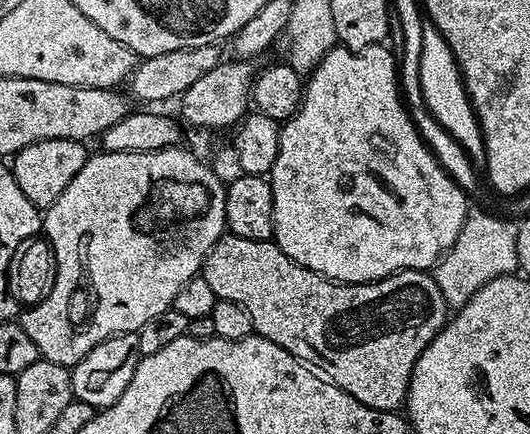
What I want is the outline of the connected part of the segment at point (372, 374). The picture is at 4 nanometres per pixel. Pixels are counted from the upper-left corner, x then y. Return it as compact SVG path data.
M223 234L206 256L200 274L218 299L236 302L246 311L257 335L276 342L276 346L333 380L356 402L381 412L398 412L405 405L412 370L448 319L444 294L440 294L440 286L429 271L403 270L367 284L340 284L292 262L273 240Z

